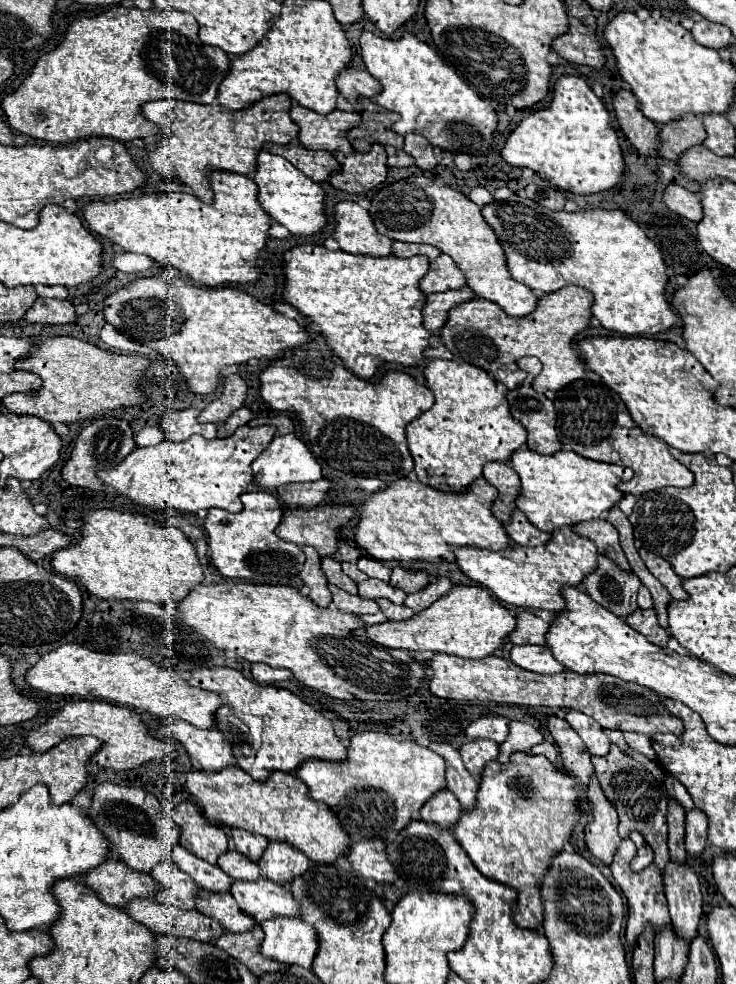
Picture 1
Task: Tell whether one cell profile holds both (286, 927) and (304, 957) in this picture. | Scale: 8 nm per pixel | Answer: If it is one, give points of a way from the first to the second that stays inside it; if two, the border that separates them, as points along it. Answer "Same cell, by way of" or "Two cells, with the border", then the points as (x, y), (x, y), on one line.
Same cell, by way of (305, 937), (306, 955)

